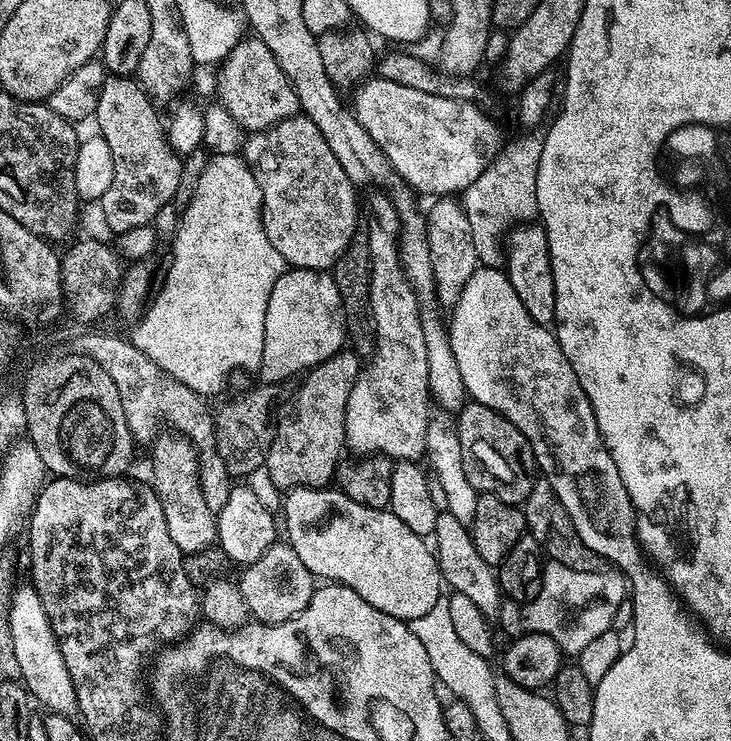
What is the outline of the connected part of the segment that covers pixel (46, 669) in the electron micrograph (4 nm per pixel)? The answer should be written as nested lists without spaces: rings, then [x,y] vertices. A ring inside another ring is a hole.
[[[24,582],[12,593],[12,601],[8,607],[10,638],[14,642],[14,658],[18,658],[20,680],[28,689],[31,699],[45,704],[45,709],[58,712],[63,716],[75,717],[76,695],[74,684],[70,682],[70,670],[66,670],[66,662],[62,662],[62,650],[58,650],[58,642],[54,638],[54,630],[46,618],[46,610],[42,610],[42,598],[32,589],[31,583]]]

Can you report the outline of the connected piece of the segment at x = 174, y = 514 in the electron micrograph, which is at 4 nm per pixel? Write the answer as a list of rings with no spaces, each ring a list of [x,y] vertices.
[[[176,434],[162,440],[155,445],[157,448],[152,458],[152,476],[156,479],[154,487],[156,496],[162,502],[162,514],[166,514],[166,527],[170,530],[170,538],[174,538],[174,546],[178,546],[180,552],[201,552],[217,543],[216,517],[214,508],[208,505],[208,500],[200,489],[200,464],[192,449],[195,447]]]

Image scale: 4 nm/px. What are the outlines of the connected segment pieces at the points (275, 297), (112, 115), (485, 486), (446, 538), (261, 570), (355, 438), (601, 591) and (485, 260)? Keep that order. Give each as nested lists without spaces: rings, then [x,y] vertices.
[[[309,268],[285,269],[274,282],[267,299],[262,362],[258,365],[261,381],[274,386],[276,382],[301,375],[341,351],[346,337],[341,295],[331,273]]]
[[[105,75],[104,84],[101,86],[100,97],[94,123],[96,122],[99,135],[106,138],[106,146],[110,146],[110,154],[114,154],[114,182],[110,182],[110,190],[102,194],[98,201],[98,208],[104,215],[104,224],[113,234],[126,230],[134,230],[134,226],[152,224],[158,210],[162,206],[173,203],[175,191],[178,190],[181,157],[171,147],[166,135],[165,125],[160,124],[157,105],[151,96],[140,87],[135,79],[127,76]]]
[[[475,402],[465,403],[464,407],[459,409],[455,422],[458,442],[462,442],[462,466],[466,470],[466,478],[470,478],[470,486],[474,486],[477,493],[497,496],[507,504],[523,505],[537,480],[538,469],[534,450],[522,430],[518,430],[518,426],[514,426],[514,422],[510,422],[502,414],[490,410],[490,406]]]
[[[446,510],[437,511],[435,540],[434,553],[445,585],[451,591],[469,597],[488,620],[494,619],[500,612],[502,602],[504,603],[504,595],[493,567],[474,549],[469,527]]]
[[[277,542],[258,558],[258,562],[247,565],[238,579],[238,587],[248,615],[258,624],[281,624],[293,620],[308,603],[314,591],[314,577],[302,564],[298,555],[287,542]]]
[[[376,192],[368,200],[368,208],[372,211],[372,217],[368,220],[366,235],[370,246],[370,262],[372,263],[372,277],[370,278],[370,302],[372,303],[372,322],[376,325],[376,353],[361,367],[360,377],[354,382],[354,390],[350,390],[350,398],[346,404],[346,434],[344,435],[347,447],[354,448],[358,454],[379,454],[389,458],[420,458],[424,456],[426,444],[426,426],[430,415],[430,393],[428,391],[428,367],[426,366],[426,338],[422,338],[422,326],[420,317],[422,309],[420,299],[412,289],[412,283],[404,273],[404,267],[400,265],[400,225],[402,223],[402,212],[398,207],[392,205],[392,200],[384,192]]]
[[[550,560],[544,564],[543,584],[538,594],[523,607],[523,629],[552,637],[565,655],[578,654],[611,626],[627,596],[627,580],[618,570],[579,572]]]
[[[524,134],[521,140],[512,140],[506,144],[496,152],[482,174],[462,193],[462,207],[470,222],[470,238],[474,240],[476,259],[484,266],[501,263],[501,237],[511,226],[531,221],[537,215],[536,183],[544,141],[539,135]]]

